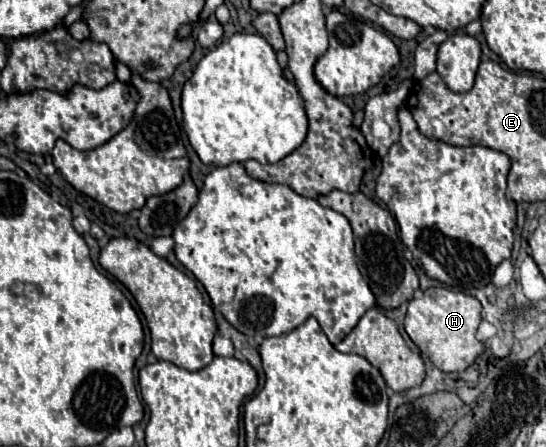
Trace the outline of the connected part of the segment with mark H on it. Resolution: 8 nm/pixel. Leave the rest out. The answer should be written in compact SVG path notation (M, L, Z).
M451 286L428 288L420 298L408 302L404 330L420 352L442 372L464 372L484 350L476 340L476 328L482 320L482 304L462 290Z

